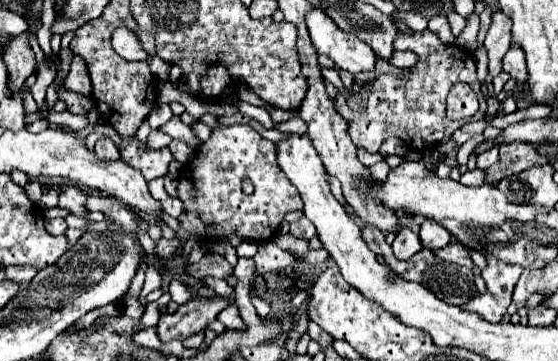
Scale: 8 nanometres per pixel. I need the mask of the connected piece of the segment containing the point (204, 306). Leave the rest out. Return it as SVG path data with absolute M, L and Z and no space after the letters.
M191 298L189 302L181 304L175 314L163 314L159 324L157 324L157 336L161 342L171 342L171 340L183 340L205 326L209 326L217 314L227 308L229 300L225 298Z

